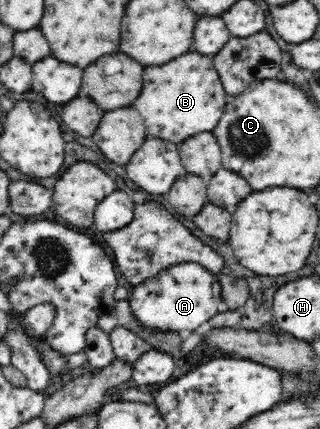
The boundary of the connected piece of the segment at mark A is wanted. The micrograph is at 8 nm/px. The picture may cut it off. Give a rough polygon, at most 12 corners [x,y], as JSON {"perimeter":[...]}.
{"perimeter":[[197,262],[134,285],[146,328],[183,335],[218,314],[221,284]]}

